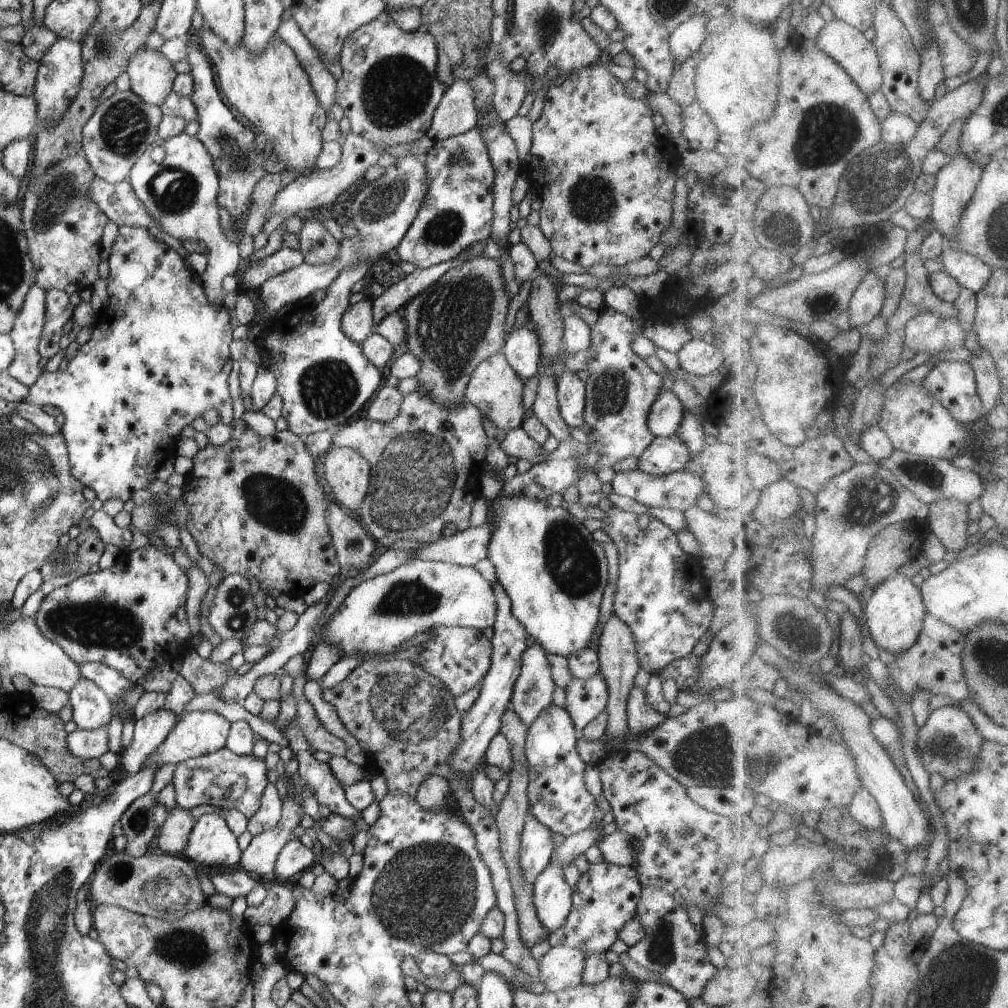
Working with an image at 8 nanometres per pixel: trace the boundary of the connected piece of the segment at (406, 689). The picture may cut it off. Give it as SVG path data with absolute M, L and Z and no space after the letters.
M363 660L335 687L323 690L326 702L336 707L338 716L351 734L367 746L372 767L384 774L390 793L415 795L420 783L428 775L444 777L463 817L475 832L476 846L492 873L497 907L504 913L502 938L505 947L502 956L516 964L532 978L534 993L546 992L539 976L538 960L521 941L513 884L500 850L499 830L492 813L473 796L471 784L448 764L460 742L461 714L452 706L454 697L420 665L409 660Z

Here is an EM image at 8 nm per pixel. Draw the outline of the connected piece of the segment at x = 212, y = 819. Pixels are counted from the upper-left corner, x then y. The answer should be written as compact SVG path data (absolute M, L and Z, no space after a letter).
M216 813L202 815L187 838L182 856L199 869L232 869L238 864L242 850L237 836L228 828L225 818Z

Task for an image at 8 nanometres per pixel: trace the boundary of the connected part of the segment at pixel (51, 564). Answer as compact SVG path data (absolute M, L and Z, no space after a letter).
M92 526L80 531L77 538L66 546L58 545L39 568L43 582L50 582L54 588L87 575L104 552L105 544L99 539Z

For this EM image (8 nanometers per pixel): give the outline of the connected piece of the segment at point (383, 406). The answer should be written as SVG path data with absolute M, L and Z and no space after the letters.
M382 384L368 404L366 416L381 423L394 420L400 412L403 396L396 387Z

